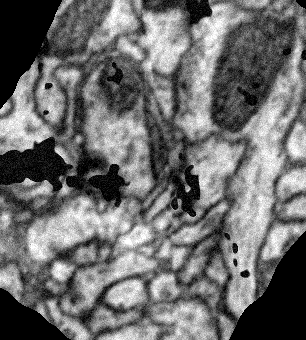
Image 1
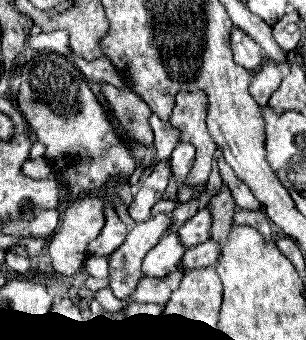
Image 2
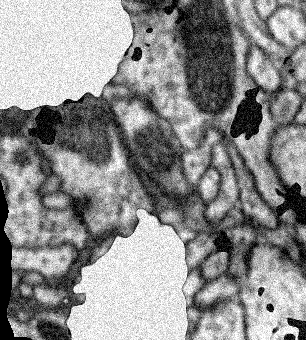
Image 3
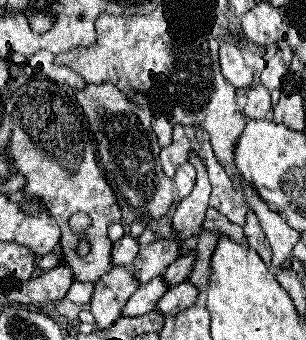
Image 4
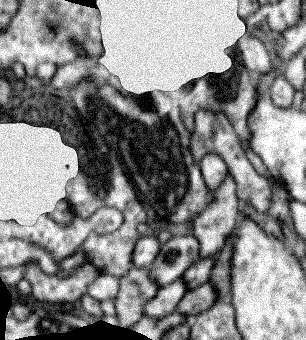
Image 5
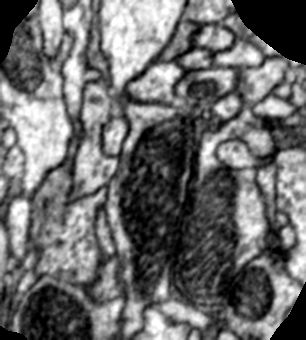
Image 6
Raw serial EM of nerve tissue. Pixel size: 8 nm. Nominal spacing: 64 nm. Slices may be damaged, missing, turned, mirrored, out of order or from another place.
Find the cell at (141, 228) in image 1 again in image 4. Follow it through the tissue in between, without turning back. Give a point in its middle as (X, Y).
(123, 253)

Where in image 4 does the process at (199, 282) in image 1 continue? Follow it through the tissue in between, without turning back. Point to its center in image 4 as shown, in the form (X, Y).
(255, 234)

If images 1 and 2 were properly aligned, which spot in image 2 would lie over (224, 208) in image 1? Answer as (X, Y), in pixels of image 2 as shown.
(223, 148)

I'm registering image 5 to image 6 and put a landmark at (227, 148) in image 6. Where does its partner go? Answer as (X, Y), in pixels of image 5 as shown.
(114, 222)

